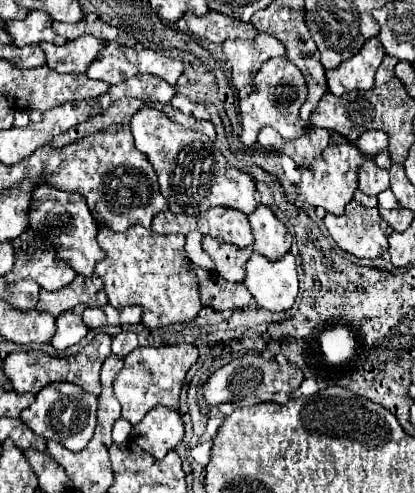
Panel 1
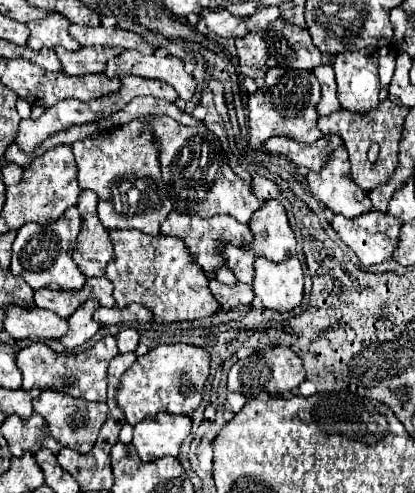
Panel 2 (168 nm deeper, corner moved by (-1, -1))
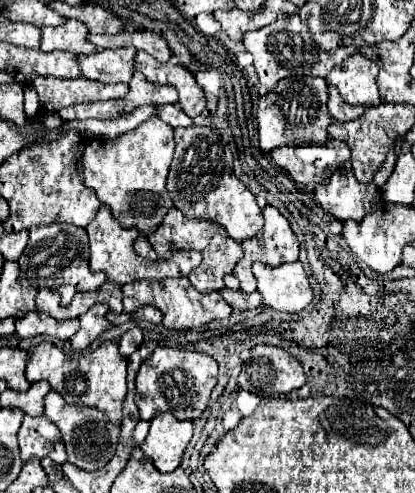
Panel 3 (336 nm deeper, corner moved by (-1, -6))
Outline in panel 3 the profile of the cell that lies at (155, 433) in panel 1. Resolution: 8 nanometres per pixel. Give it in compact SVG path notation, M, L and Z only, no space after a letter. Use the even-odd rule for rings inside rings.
M159 413L151 421L141 451L161 473L169 473L181 463L181 455L193 435L191 421L179 421L169 413Z

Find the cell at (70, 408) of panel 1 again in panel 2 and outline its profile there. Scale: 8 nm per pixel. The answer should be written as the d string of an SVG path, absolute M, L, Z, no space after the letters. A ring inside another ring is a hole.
M43 390L33 400L33 408L37 414L41 414L47 420L51 436L57 438L63 446L67 446L79 454L87 454L95 446L97 434L107 418L107 404L85 402L81 398L73 398L73 396L67 396L63 392L55 392L55 390Z

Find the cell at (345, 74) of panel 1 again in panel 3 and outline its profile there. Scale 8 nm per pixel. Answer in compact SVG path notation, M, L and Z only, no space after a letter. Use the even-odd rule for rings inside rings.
M361 53L349 55L339 67L335 67L325 79L333 83L343 101L349 105L361 107L377 107L381 103L377 89L379 67Z

